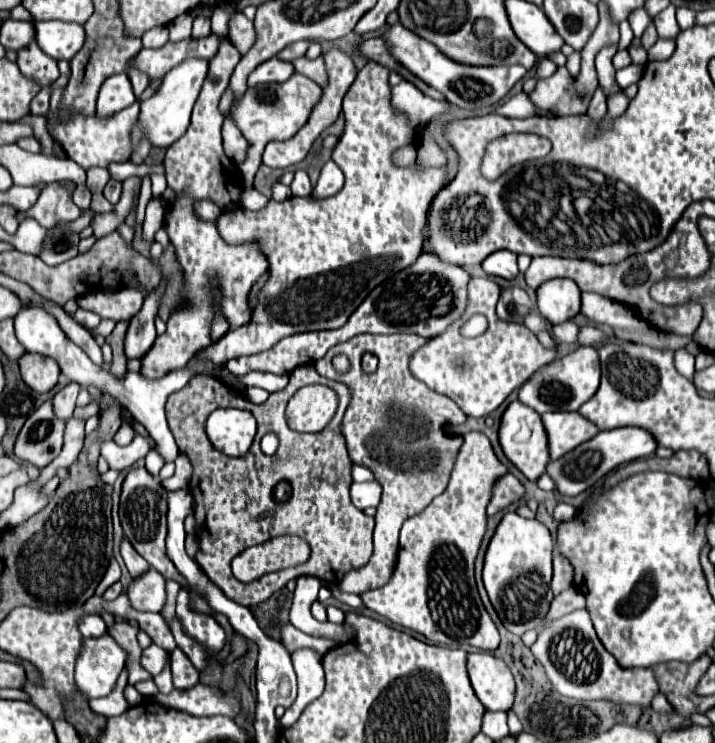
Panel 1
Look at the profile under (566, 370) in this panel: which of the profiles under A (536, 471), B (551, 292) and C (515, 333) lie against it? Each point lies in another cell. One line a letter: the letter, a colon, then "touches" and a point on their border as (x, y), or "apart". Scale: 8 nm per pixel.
A: touches (530, 406)
B: apart
C: touches (537, 370)

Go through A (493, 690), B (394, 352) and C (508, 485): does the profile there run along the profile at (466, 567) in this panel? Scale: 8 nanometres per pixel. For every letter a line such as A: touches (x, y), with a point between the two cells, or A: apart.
A: touches (482, 649)
B: touches (416, 514)
C: touches (492, 492)

